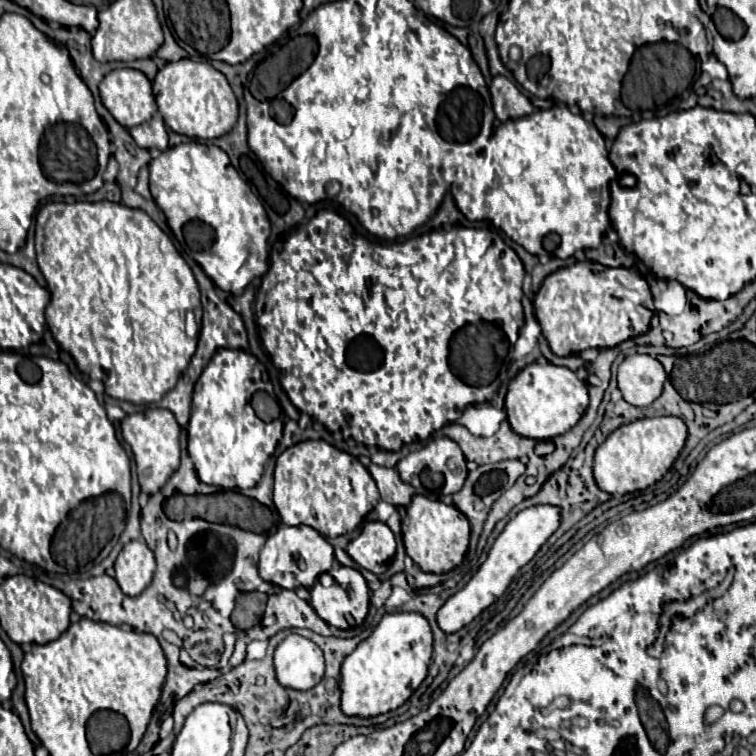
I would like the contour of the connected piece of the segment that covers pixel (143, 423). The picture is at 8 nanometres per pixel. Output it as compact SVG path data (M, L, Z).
M155 407L155 409L127 415L120 422L120 427L123 439L131 445L133 457L137 457L135 465L137 465L141 491L147 495L157 493L179 467L179 433L181 433L179 423L175 421L171 411Z

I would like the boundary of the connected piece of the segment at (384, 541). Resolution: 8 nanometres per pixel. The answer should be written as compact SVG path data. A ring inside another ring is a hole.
M369 521L361 535L347 545L347 553L363 569L381 575L395 555L395 535L385 523Z

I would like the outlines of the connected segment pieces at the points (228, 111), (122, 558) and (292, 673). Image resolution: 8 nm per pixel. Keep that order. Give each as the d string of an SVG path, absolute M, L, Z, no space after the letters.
M183 58L175 63L167 63L153 79L153 93L158 111L165 119L165 125L171 127L175 133L187 137L221 137L231 131L238 118L238 102L233 89L229 87L225 75L206 60Z
M143 539L127 543L115 561L117 583L129 597L139 595L153 579L155 557Z
M287 635L275 649L275 671L283 687L307 691L324 677L323 651L311 639Z

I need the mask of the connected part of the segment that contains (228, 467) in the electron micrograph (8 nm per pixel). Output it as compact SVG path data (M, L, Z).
M217 349L209 365L203 369L193 392L193 413L189 419L189 455L195 461L197 475L207 485L223 489L249 489L261 478L265 462L269 460L283 435L284 421L276 419L263 423L251 407L251 383L269 383L263 375L263 365L247 351Z

